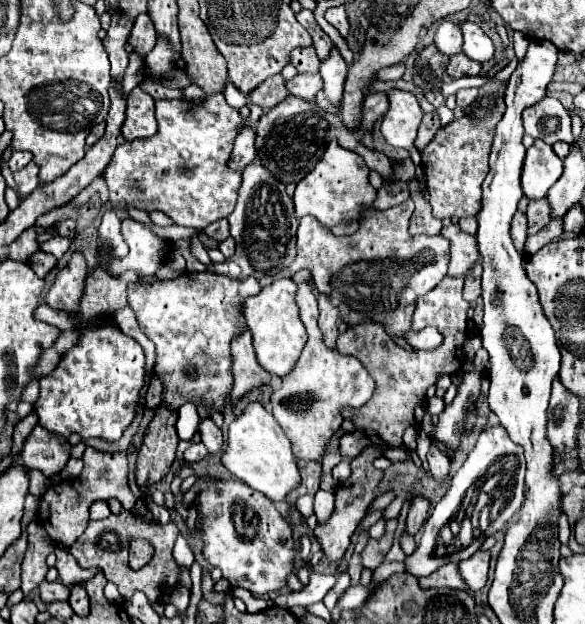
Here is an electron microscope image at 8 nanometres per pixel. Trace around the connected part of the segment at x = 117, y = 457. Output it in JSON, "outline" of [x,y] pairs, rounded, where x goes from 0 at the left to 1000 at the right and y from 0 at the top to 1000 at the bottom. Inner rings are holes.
{"outline":[[[147,716],[140,739],[144,739],[144,752],[140,752],[137,764],[123,771],[123,777],[116,771],[106,771],[106,774],[82,780],[65,806],[68,841],[79,848],[79,854],[85,857],[89,867],[96,867],[99,873],[106,873],[113,880],[144,854],[147,838],[150,838],[150,813],[161,803],[185,803],[188,796],[198,796],[212,816],[226,816],[232,806],[229,790],[219,784],[215,726],[191,726],[188,729],[188,726],[168,726],[157,716]]]}

